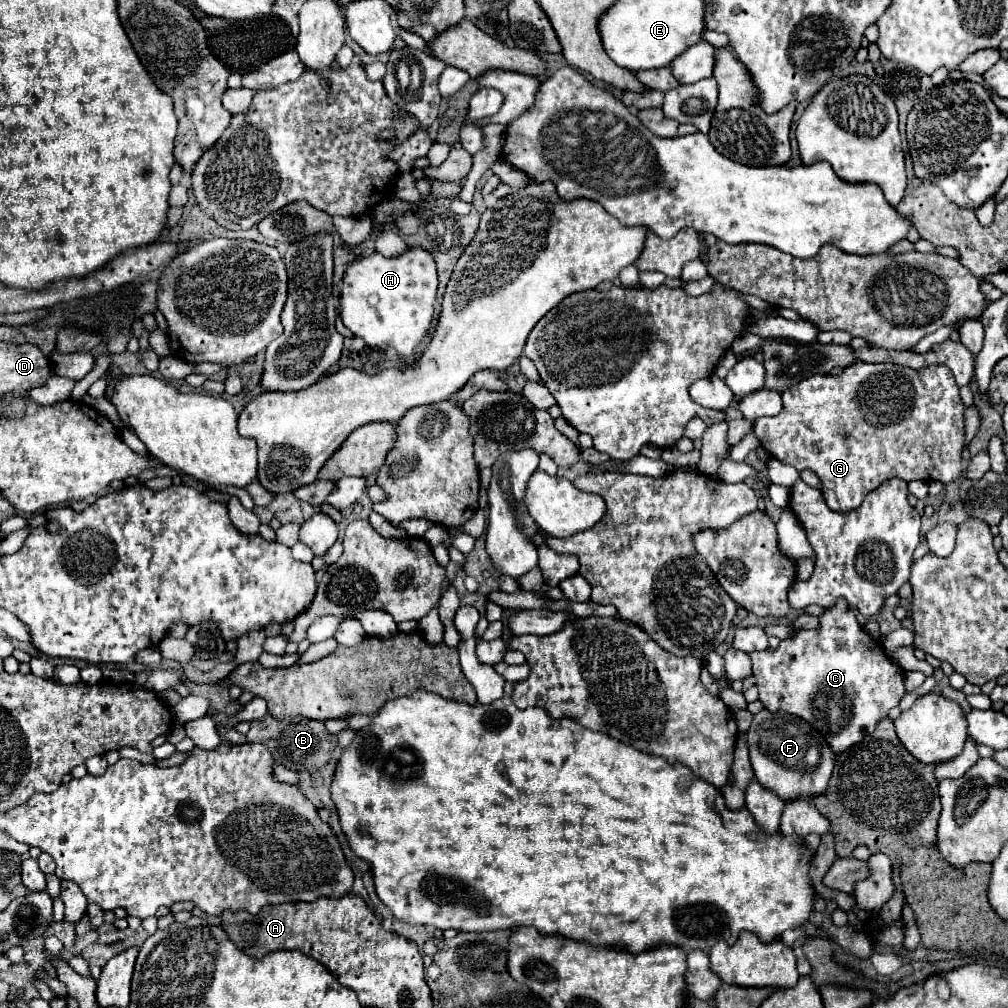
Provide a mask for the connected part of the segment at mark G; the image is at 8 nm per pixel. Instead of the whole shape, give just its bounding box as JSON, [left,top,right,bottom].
[753,361,965,511]

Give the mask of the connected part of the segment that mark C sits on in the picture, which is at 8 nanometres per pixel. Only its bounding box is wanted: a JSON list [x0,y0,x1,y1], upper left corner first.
[751,601,905,753]

